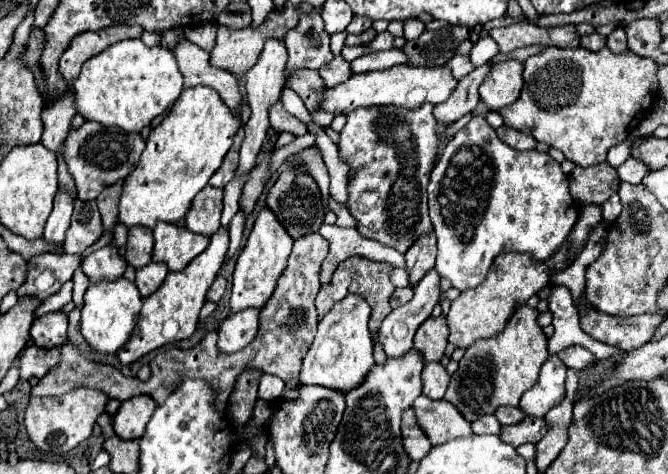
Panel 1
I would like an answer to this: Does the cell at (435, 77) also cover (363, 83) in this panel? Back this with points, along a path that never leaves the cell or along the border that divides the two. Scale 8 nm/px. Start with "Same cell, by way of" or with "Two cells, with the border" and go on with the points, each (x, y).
Same cell, by way of (399, 87)

